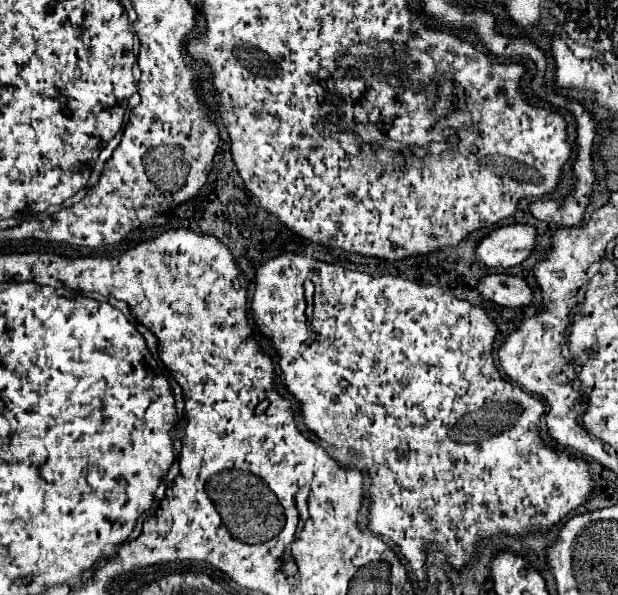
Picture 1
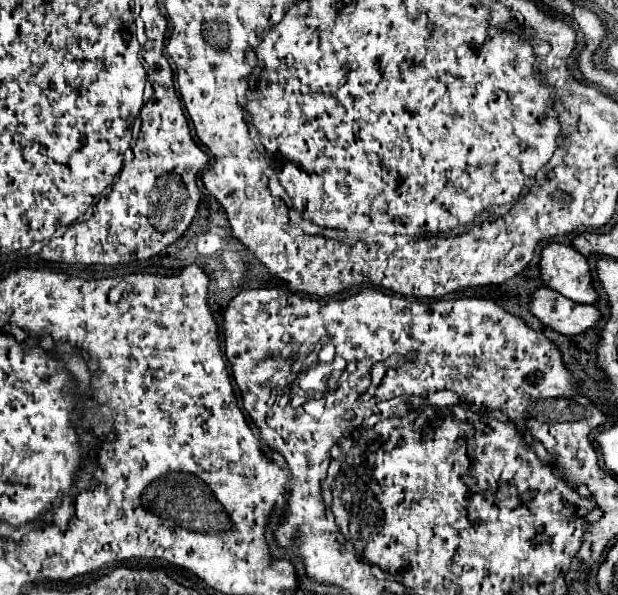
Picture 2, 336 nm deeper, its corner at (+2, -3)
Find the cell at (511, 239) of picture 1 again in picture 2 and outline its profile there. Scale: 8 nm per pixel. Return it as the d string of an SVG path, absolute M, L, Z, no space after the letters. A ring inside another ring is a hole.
M557 242L547 244L541 250L539 272L541 280L549 288L557 290L559 294L575 302L593 304L597 300L597 294L591 286L591 272L587 260L571 246Z

